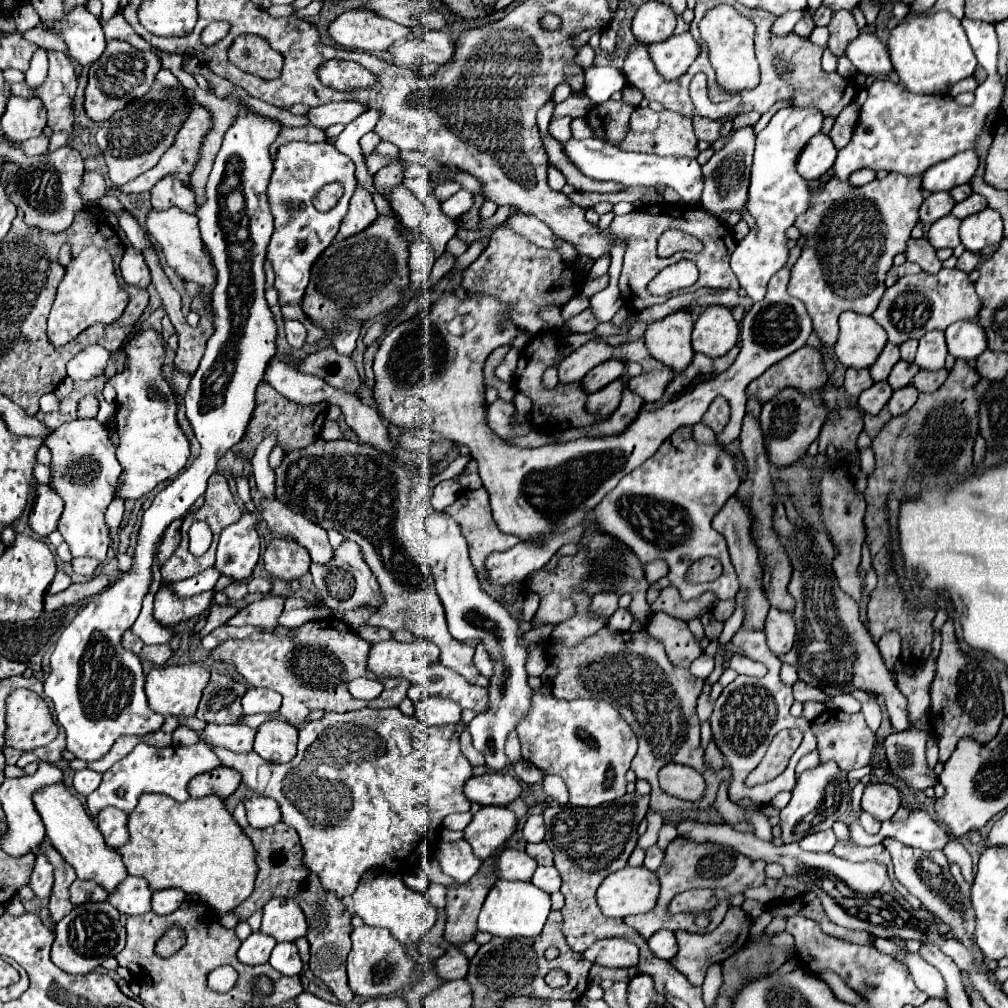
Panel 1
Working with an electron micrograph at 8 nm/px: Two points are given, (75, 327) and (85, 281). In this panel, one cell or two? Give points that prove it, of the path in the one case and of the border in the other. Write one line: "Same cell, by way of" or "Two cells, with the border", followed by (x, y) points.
Same cell, by way of (80, 304)

